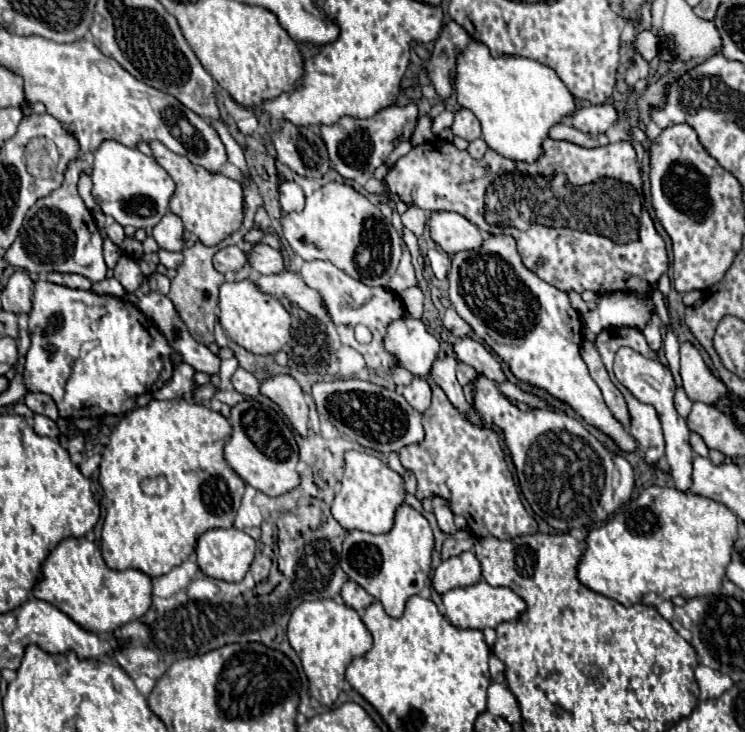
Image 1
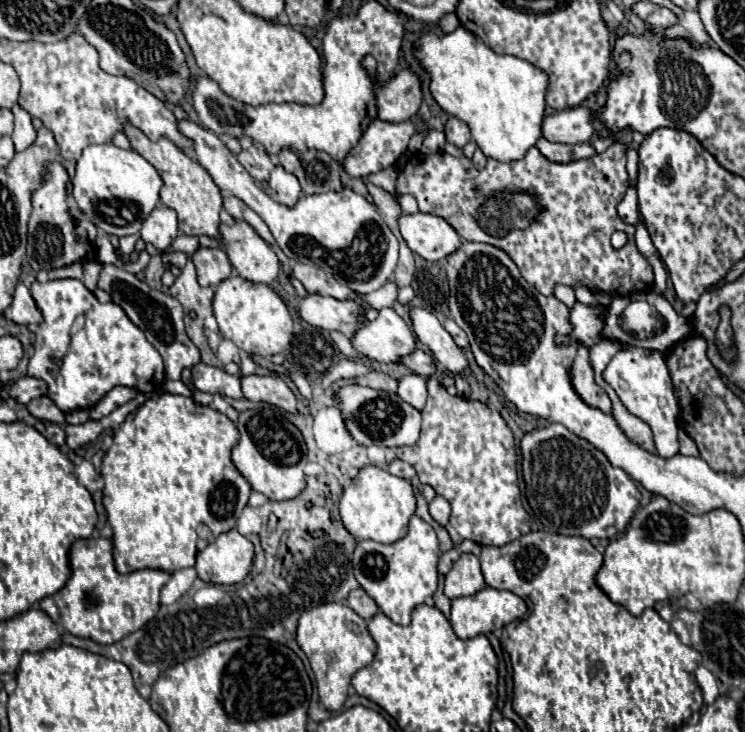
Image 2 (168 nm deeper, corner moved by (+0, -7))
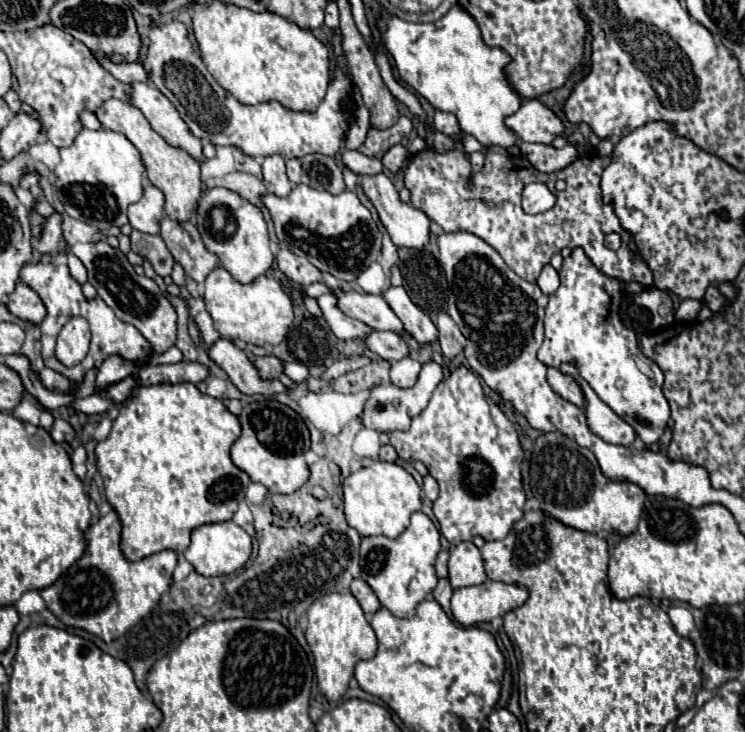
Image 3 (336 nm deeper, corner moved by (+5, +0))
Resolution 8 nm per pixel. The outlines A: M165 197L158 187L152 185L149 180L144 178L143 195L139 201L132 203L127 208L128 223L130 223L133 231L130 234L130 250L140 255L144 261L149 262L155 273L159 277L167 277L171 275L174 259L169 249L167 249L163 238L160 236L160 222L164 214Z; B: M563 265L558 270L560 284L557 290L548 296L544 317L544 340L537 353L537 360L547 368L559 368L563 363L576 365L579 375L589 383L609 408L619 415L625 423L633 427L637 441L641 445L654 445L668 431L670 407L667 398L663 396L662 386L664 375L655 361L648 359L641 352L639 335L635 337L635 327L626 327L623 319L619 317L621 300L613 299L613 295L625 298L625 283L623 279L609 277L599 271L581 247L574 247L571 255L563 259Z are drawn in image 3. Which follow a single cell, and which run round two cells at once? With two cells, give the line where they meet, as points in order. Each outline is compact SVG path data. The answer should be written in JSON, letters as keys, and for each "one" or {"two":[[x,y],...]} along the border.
{"A":{"two":[[133,230],[146,232],[159,234]]},"B":"one"}

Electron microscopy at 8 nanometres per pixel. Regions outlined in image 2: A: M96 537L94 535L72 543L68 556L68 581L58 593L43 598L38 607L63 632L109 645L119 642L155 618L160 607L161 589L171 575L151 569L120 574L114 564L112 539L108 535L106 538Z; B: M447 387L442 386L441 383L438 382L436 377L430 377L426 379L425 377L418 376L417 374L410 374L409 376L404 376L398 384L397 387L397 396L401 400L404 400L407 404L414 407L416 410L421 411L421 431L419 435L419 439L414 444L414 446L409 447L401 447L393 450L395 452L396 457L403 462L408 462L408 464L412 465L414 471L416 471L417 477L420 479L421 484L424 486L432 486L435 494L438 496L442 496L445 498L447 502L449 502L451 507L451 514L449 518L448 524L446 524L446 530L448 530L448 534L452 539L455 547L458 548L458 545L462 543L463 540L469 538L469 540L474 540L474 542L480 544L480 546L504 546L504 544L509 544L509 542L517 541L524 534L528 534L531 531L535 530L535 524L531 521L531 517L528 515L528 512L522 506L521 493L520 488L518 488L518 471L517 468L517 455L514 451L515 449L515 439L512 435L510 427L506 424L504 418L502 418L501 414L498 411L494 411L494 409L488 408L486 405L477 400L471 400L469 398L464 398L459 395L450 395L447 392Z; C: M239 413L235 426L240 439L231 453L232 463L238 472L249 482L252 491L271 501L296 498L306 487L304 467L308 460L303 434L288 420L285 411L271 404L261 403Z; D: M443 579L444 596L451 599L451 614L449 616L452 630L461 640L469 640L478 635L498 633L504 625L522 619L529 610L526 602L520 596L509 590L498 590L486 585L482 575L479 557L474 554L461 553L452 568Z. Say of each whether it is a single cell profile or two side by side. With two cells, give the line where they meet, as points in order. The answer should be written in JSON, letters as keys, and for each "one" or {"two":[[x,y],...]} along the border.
{"A":"one","B":{"two":[[427,379],[426,403],[420,410]]},"C":"one","D":{"two":[[487,585],[470,595],[451,599]]}}

